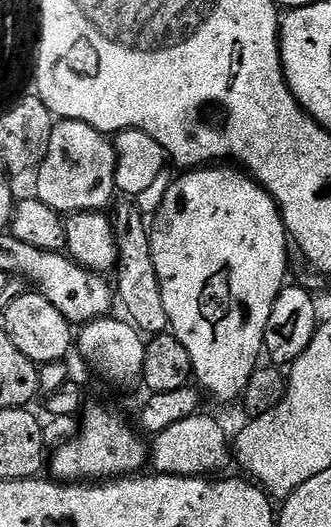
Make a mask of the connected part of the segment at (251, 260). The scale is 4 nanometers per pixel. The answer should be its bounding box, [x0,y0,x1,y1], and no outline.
[149,164,291,402]

